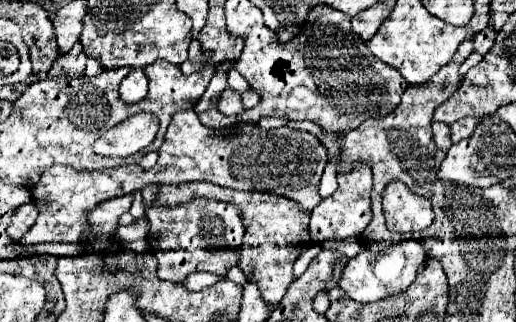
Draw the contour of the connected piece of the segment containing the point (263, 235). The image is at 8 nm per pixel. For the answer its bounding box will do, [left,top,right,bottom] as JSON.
[155,182,312,306]

